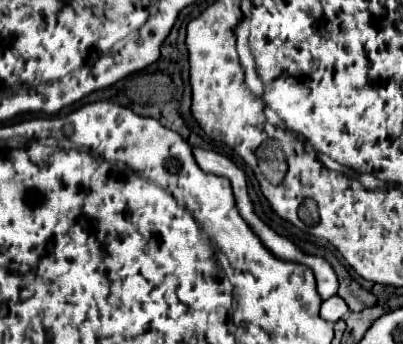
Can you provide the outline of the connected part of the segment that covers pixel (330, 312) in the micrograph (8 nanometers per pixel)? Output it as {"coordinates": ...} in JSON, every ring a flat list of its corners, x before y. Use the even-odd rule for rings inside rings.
{"coordinates":[[338,295,326,299,326,301,322,303,322,309,320,309,320,315,322,315,326,321,332,321,332,323,338,321,338,319,342,319,344,313,348,313,348,305,346,305,344,299,338,297]]}

